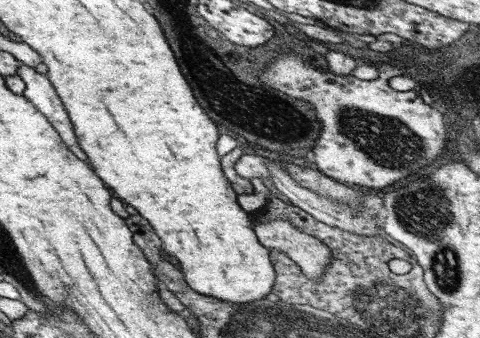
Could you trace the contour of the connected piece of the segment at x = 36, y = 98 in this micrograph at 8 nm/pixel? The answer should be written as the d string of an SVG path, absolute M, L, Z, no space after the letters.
M19 63L17 66L18 76L25 84L23 96L32 103L52 128L58 133L64 146L77 158L88 162L86 154L80 150L72 131L72 123L66 115L59 97L52 88L52 84L46 76L34 71L34 67Z

